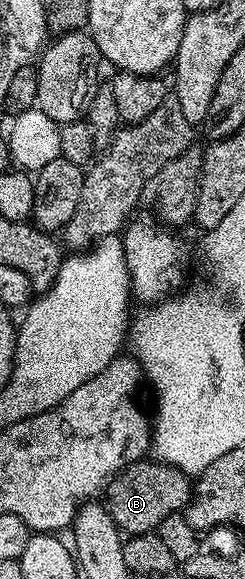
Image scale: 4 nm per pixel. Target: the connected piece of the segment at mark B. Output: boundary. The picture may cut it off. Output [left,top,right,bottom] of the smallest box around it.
[106,461,194,536]

